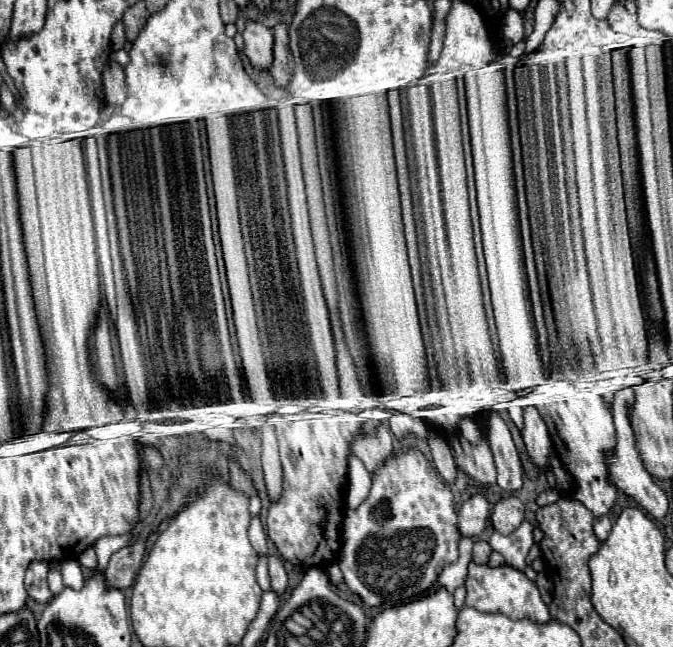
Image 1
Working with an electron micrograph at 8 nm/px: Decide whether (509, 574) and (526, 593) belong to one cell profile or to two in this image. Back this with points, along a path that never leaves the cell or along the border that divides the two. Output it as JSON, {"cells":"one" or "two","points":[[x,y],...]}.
{"cells":"one","points":[[521,590]]}

